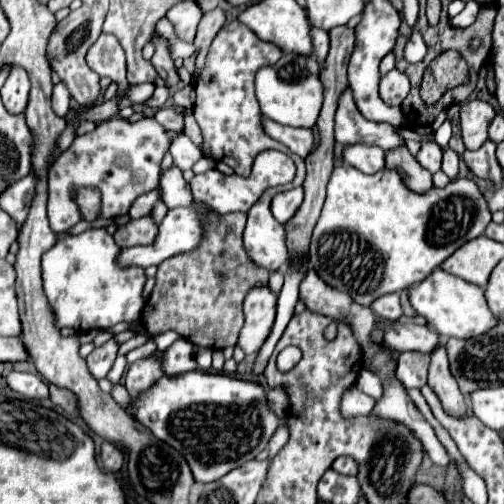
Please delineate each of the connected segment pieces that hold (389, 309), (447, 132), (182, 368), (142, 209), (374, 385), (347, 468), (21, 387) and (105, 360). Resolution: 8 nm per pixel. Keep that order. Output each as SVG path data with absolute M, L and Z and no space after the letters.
M398 293L394 295L386 295L386 297L378 297L376 303L370 305L374 315L386 315L388 319L396 321L402 317L402 307L400 307L400 299L398 299Z
M446 119L446 121L434 131L434 135L436 135L436 143L438 143L440 147L446 147L448 141L450 141L450 135L452 135L452 125L450 125L450 121Z
M178 339L172 347L164 353L164 373L166 375L180 375L198 369L194 359L194 345L186 339Z
M156 188L138 197L129 210L129 217L131 217L131 219L138 219L150 213L157 201L158 195L159 190Z
M362 369L354 385L358 390L380 401L382 399L382 383L380 379L372 372Z
M348 455L338 457L338 459L332 463L332 467L334 467L338 473L342 473L342 475L356 475L356 473L358 473L356 461L354 461L352 457L348 457Z
M12 371L8 375L8 385L12 391L28 397L28 399L36 399L36 401L44 401L48 399L48 385L42 377L34 375L34 373L20 373L20 371Z
M110 339L108 343L104 343L102 347L96 347L88 357L86 357L86 363L88 363L88 371L92 373L94 379L104 379L108 375L108 371L112 369L114 365L114 359L116 359L116 353L118 353L118 343L114 339Z

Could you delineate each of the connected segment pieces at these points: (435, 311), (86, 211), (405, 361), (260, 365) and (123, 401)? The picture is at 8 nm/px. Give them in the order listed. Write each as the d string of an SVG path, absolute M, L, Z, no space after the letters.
M436 267L424 281L420 281L420 285L410 287L408 295L416 313L424 315L428 325L444 337L472 339L472 337L484 335L486 331L490 331L500 323L498 317L488 309L482 287L472 285L456 275L450 275L440 267Z
M82 189L76 195L76 201L80 205L80 213L82 219L88 222L94 221L98 218L100 210L100 193L96 189Z
M410 351L400 353L396 377L404 383L404 387L420 387L426 383L426 371L428 371L428 355Z
M284 271L284 287L282 291L278 293L278 313L276 313L276 321L274 321L274 327L266 339L266 343L262 345L260 353L258 353L258 359L256 359L256 365L254 365L254 373L262 373L266 363L268 363L268 357L272 355L274 351L274 345L278 343L278 339L282 337L288 321L292 319L292 313L294 313L294 305L298 301L298 285L300 281L304 279L304 275L300 273L288 273Z
M122 383L114 385L114 389L112 389L112 397L114 397L124 409L128 409L128 405L130 405L130 395L128 395L128 391L126 391L126 387L124 387Z

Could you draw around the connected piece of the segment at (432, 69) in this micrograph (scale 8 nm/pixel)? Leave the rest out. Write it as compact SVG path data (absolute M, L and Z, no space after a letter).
M440 53L424 71L420 95L426 105L434 105L448 89L468 83L468 65L460 53Z

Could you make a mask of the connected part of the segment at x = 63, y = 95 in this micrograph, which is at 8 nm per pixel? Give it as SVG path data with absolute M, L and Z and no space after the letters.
M64 81L56 83L54 85L54 95L52 95L52 109L56 115L60 117L66 117L68 111L70 111L70 93L64 85Z

